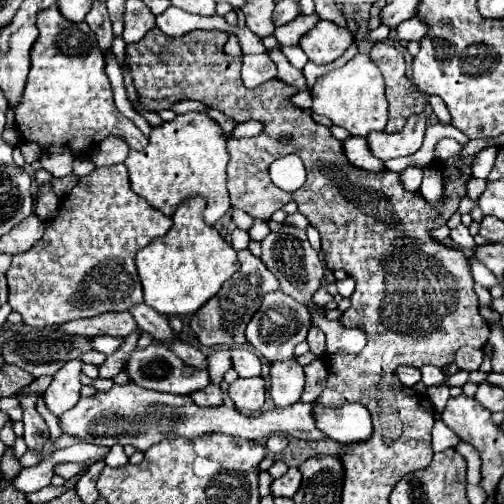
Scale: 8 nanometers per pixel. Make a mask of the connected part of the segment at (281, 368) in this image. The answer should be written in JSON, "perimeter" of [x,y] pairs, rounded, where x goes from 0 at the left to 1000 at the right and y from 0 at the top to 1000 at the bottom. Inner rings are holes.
{"perimeter":[[[587,712],[548,716],[536,724],[536,784],[552,808],[571,808],[595,796],[603,772],[603,732]]]}

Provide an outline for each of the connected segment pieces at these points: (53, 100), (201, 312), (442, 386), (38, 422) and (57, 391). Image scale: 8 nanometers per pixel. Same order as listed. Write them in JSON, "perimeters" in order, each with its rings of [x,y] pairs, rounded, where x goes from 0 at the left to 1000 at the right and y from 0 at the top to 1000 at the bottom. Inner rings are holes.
{"perimeters":[[[[107,6],[75,26],[71,50],[79,69],[60,101],[63,133],[48,177],[48,200],[32,216],[32,252],[44,276],[75,284],[83,300],[133,296],[147,312],[159,310],[157,296],[179,284],[198,284],[218,268],[246,272],[258,296],[286,296],[294,272],[226,208],[218,161],[206,145],[206,109],[175,46],[135,46]]],[[[492,494],[472,498],[472,518],[476,518],[476,538],[456,558],[456,565],[464,573],[444,573],[440,569],[413,601],[405,601],[405,609],[397,609],[385,621],[385,629],[377,637],[377,649],[393,665],[393,677],[409,688],[421,688],[421,685],[484,685],[488,681],[488,665],[484,665],[488,661],[488,641],[516,613],[520,589],[556,569],[552,554]]],[[[887,752],[869,764],[849,768],[845,782],[857,800],[857,808],[865,812],[863,815],[877,819],[893,790],[893,768],[887,764]]],[[[44,780],[36,784],[36,796],[44,804],[44,839],[48,839],[48,875],[56,883],[60,895],[83,899],[87,879],[99,867],[95,843],[83,831],[83,823],[71,815],[71,796],[75,796],[79,780]]],[[[135,716],[111,744],[99,768],[87,776],[87,800],[107,823],[123,823],[143,812],[159,792],[159,728],[163,716]]]]}

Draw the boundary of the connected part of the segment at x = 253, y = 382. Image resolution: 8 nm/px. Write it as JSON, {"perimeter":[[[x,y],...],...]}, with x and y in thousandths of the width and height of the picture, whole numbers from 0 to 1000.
{"perimeter":[[[520,748],[496,752],[468,752],[456,764],[456,788],[476,819],[504,819],[516,815],[528,788],[528,768]]]}

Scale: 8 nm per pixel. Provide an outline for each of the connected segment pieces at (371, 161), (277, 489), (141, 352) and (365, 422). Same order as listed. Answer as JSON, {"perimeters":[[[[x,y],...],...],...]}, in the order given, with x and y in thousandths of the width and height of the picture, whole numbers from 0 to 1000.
{"perimeters":[[[[722,272],[687,276],[683,296],[687,296],[690,319],[702,319],[702,327],[714,335],[730,335],[730,339],[762,339],[766,335],[762,323],[738,308]]],[[[571,931],[567,942],[560,942],[556,950],[544,950],[540,958],[540,982],[544,986],[579,986],[591,966],[595,966],[595,954],[599,954],[599,942],[591,931]]],[[[302,681],[286,692],[266,692],[246,732],[262,760],[274,760],[302,776],[321,776],[341,784],[381,784],[381,776],[397,776],[413,764],[413,736],[369,724],[353,704],[345,704],[329,685],[317,681]]],[[[619,800],[627,847],[671,879],[710,879],[738,863],[738,827],[714,800],[687,800],[679,808],[635,808]]]]}

